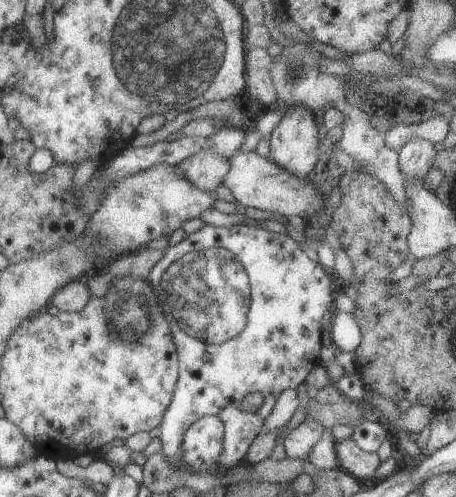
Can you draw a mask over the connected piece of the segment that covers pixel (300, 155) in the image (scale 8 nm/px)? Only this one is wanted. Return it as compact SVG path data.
M291 105L280 108L280 121L272 128L267 139L270 144L269 160L281 166L294 177L303 178L315 166L318 153L320 128L315 125L313 112L303 105Z

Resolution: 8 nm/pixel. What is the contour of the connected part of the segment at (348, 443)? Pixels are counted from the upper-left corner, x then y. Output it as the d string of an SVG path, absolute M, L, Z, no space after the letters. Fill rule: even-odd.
M350 437L334 442L335 456L338 467L357 481L375 477L375 469L381 463L376 452L361 450Z

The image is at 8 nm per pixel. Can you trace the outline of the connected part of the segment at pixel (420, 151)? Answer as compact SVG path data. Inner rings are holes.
M421 137L408 140L398 151L398 167L404 178L423 178L433 166L435 148Z

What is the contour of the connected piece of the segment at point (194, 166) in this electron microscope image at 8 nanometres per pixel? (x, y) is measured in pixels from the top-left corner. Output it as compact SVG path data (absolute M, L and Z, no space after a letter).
M201 149L193 156L184 158L177 166L194 187L213 191L223 183L224 176L230 169L230 162L211 149Z

